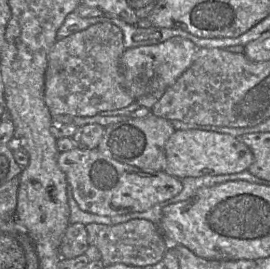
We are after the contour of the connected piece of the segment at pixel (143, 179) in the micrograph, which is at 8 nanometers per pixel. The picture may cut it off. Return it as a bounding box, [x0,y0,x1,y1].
[57,149,183,216]

